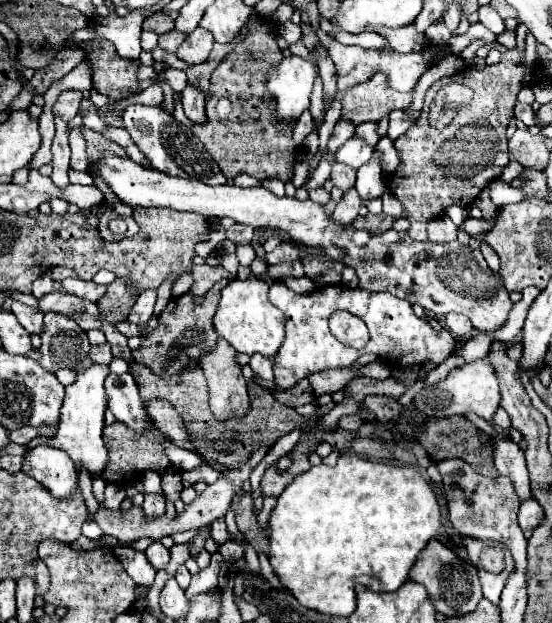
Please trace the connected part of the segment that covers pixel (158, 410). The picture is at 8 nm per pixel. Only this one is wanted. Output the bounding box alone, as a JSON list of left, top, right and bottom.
[146,400,192,450]

